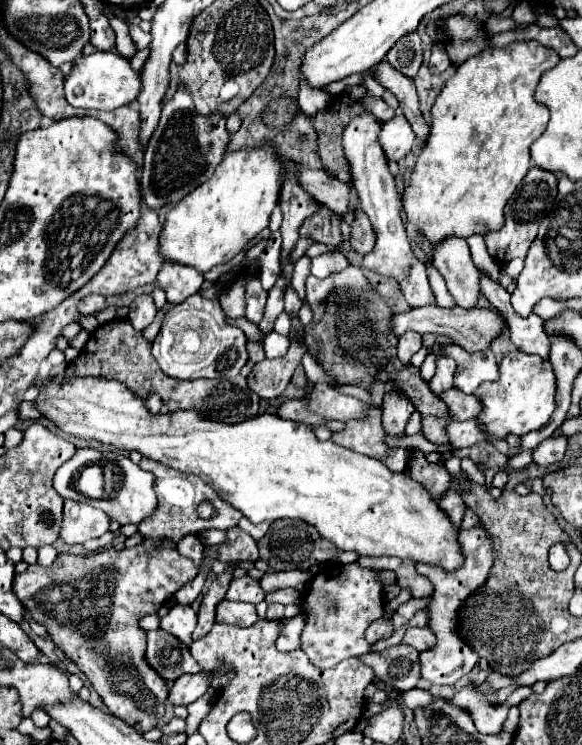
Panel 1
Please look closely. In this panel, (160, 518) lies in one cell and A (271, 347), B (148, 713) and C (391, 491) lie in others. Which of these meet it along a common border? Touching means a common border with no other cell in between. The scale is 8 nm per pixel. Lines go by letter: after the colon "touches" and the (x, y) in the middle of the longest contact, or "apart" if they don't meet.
A: apart
B: touches (149, 551)
C: touches (200, 479)

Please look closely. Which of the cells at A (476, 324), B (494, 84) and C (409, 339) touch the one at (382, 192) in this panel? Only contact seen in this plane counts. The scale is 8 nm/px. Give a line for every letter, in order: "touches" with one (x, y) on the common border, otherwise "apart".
A: touches (423, 305)
B: touches (407, 235)
C: apart

